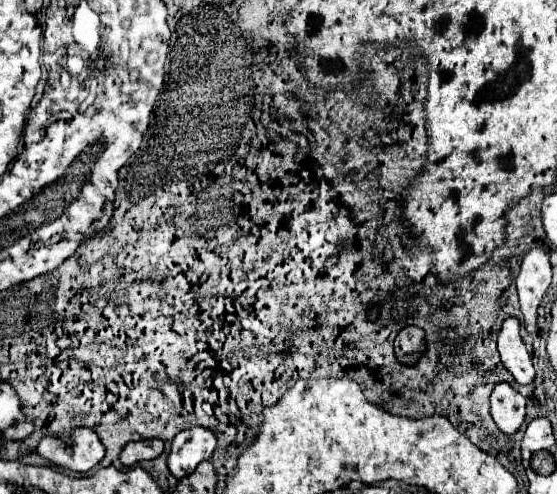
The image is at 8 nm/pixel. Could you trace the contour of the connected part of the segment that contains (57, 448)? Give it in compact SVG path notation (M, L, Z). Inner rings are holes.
M79 427L79 439L63 441L57 437L43 437L39 447L39 455L55 463L57 467L65 467L77 473L87 473L105 457L105 447L97 433L87 427Z

